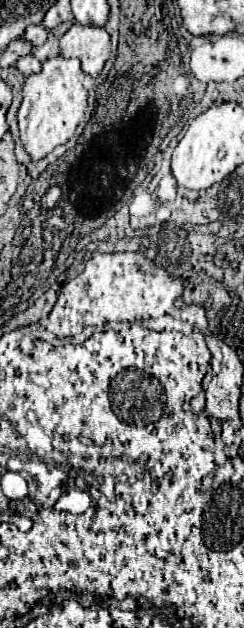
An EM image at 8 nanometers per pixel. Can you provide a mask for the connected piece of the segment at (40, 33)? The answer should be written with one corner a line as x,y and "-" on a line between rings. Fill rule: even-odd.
32,25
32,27
28,27
26,33
24,33
24,39
28,39
34,47
36,47
36,45
42,45
42,43
46,41
46,37
48,37
48,31
46,31
42,25

